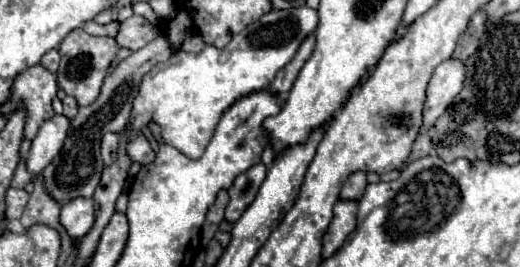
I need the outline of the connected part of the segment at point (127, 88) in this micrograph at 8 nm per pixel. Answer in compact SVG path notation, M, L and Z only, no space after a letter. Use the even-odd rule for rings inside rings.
M159 36L155 40L151 40L151 44L143 46L141 50L133 52L131 56L127 56L123 62L119 62L119 66L113 70L113 74L109 74L105 78L105 84L101 88L101 94L97 98L95 104L79 108L77 116L71 120L71 128L67 134L67 140L61 148L61 154L45 168L43 172L43 180L45 180L45 188L47 192L59 200L59 202L67 202L71 198L77 196L85 196L91 198L101 172L103 172L103 160L99 154L99 142L101 136L105 132L115 132L115 130L123 130L129 116L131 116L131 108L133 108L133 98L139 92L139 84L143 80L143 76L159 62L169 60L171 54L175 52L175 48L171 46L171 40L167 36ZM115 122L115 124L113 124Z

